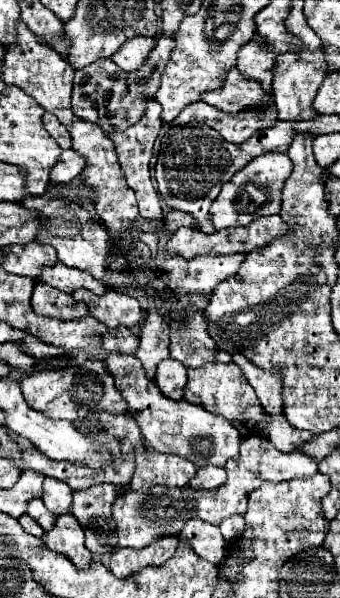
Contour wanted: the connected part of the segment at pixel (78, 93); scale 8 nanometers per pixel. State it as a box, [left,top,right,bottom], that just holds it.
[71,30,175,134]

